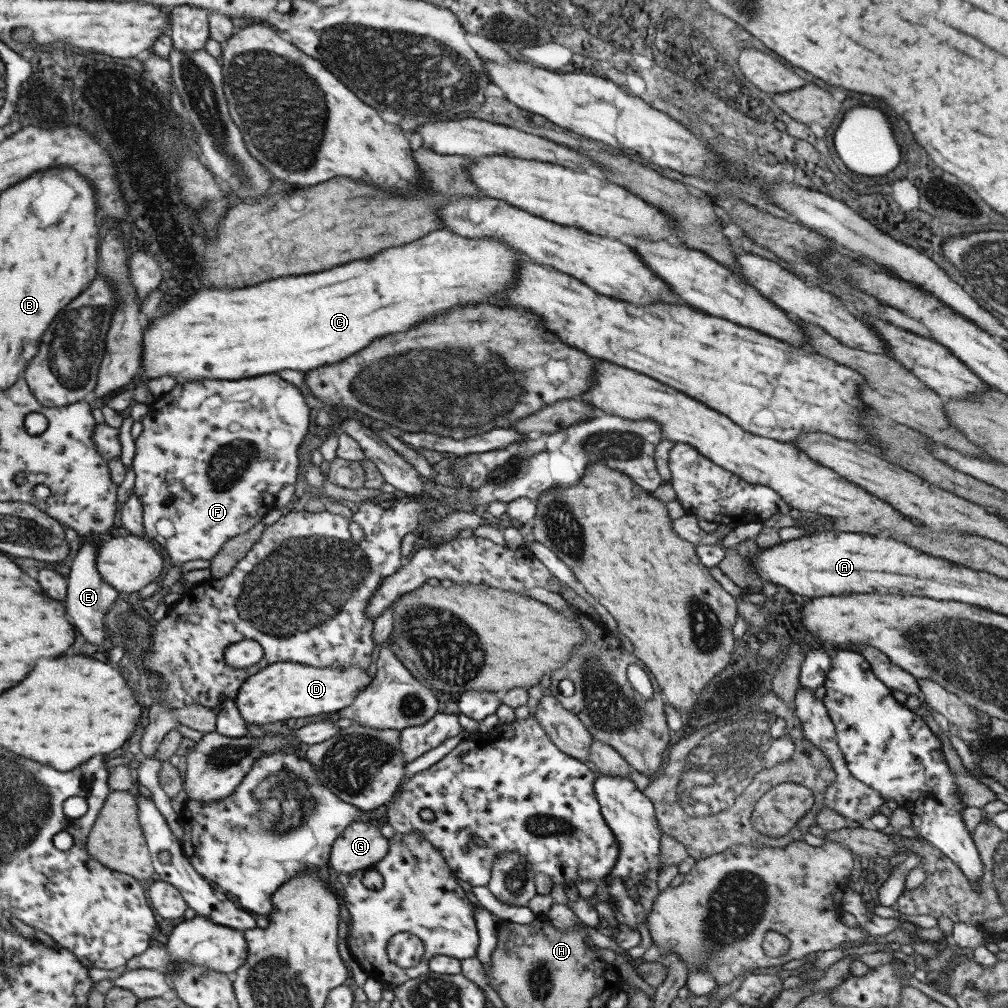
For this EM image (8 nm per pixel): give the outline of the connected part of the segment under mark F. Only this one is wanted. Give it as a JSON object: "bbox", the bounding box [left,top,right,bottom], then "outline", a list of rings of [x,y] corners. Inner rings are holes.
{"bbox":[133,373,311,566],"outline":[[[278,373],[265,374],[243,378],[240,380],[196,380],[196,382],[176,383],[174,388],[163,395],[158,396],[149,405],[148,412],[143,416],[142,432],[135,439],[135,455],[133,458],[133,470],[135,472],[134,493],[142,502],[143,526],[147,537],[156,540],[162,550],[166,550],[166,556],[172,566],[181,566],[189,561],[200,560],[209,563],[218,552],[228,543],[228,540],[236,536],[245,534],[256,524],[262,522],[267,514],[276,508],[276,494],[289,484],[296,482],[298,468],[300,468],[300,458],[298,458],[298,448],[308,436],[308,426],[310,426],[311,407],[306,403],[302,392],[295,385],[283,380]],[[160,519],[168,519],[174,525],[176,534],[172,538],[163,538],[155,528],[156,522]]]}

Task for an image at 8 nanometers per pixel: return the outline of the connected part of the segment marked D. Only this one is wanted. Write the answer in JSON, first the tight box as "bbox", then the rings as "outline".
{"bbox":[234,662,372,725],"outline":[[[276,662],[247,678],[234,701],[240,716],[246,722],[257,725],[274,722],[280,725],[288,719],[337,714],[354,702],[358,692],[364,690],[372,682],[372,678],[367,668],[359,666],[315,668],[292,662]]]}

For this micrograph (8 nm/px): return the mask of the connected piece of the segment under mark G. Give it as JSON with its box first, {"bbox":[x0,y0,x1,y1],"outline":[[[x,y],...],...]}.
{"bbox":[330,822,388,874],"outline":[[[352,822],[334,841],[330,866],[340,874],[360,873],[372,869],[388,854],[388,839],[380,833],[380,826],[372,822]]]}

